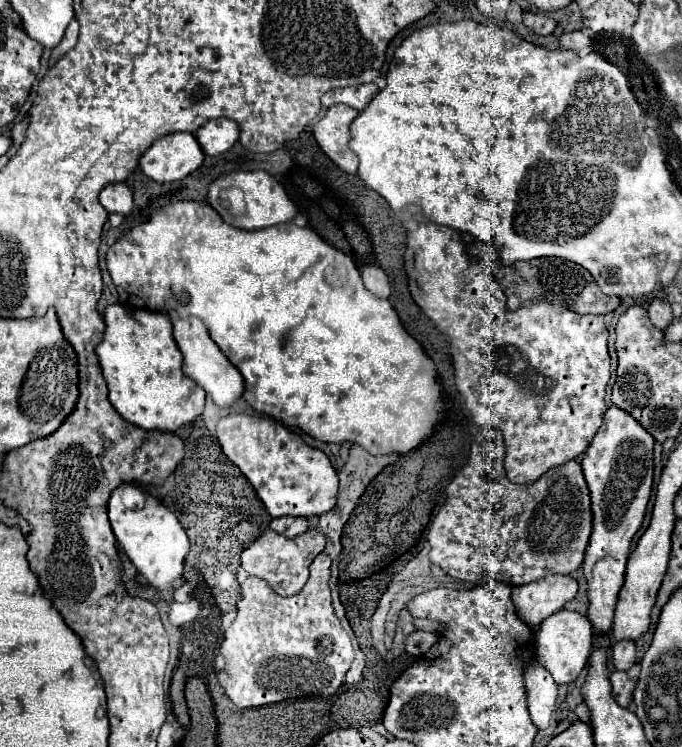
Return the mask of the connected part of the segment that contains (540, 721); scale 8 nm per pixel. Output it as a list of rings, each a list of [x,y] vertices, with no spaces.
[[[530,663],[526,667],[526,687],[528,687],[528,709],[532,715],[532,723],[538,729],[546,729],[550,723],[550,713],[556,703],[558,685],[542,669],[538,663]]]

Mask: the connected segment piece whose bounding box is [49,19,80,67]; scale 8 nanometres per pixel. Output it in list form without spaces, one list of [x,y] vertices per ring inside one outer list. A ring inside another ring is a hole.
[[[72,19],[72,21],[68,23],[66,33],[64,33],[64,37],[62,37],[62,43],[60,43],[58,47],[54,47],[54,51],[52,51],[49,59],[49,67],[54,65],[60,55],[64,55],[66,51],[70,51],[70,49],[76,45],[76,41],[78,41],[78,27],[80,27],[80,25],[78,25],[76,19]]]

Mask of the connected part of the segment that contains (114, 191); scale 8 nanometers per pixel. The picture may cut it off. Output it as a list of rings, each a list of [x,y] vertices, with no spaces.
[[[112,183],[106,185],[100,195],[98,195],[100,205],[108,211],[108,213],[120,213],[120,215],[128,215],[132,211],[132,191],[128,189],[126,183]]]

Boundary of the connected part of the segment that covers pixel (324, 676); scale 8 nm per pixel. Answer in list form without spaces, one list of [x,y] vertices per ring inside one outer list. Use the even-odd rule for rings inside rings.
[[[320,553],[312,561],[310,579],[306,581],[304,589],[292,597],[278,597],[278,593],[274,593],[266,585],[266,581],[258,577],[248,577],[242,583],[238,617],[226,631],[224,643],[214,663],[218,681],[236,707],[240,709],[260,707],[260,705],[270,705],[284,699],[296,699],[296,697],[328,697],[336,693],[338,687],[344,683],[344,677],[354,661],[354,649],[350,645],[350,637],[342,629],[338,617],[334,615],[328,579],[330,579],[330,557],[326,553]],[[284,659],[288,659],[288,665],[290,665],[288,667],[290,671],[286,671],[286,675],[284,671],[282,673],[276,671],[278,661],[284,661]]]

